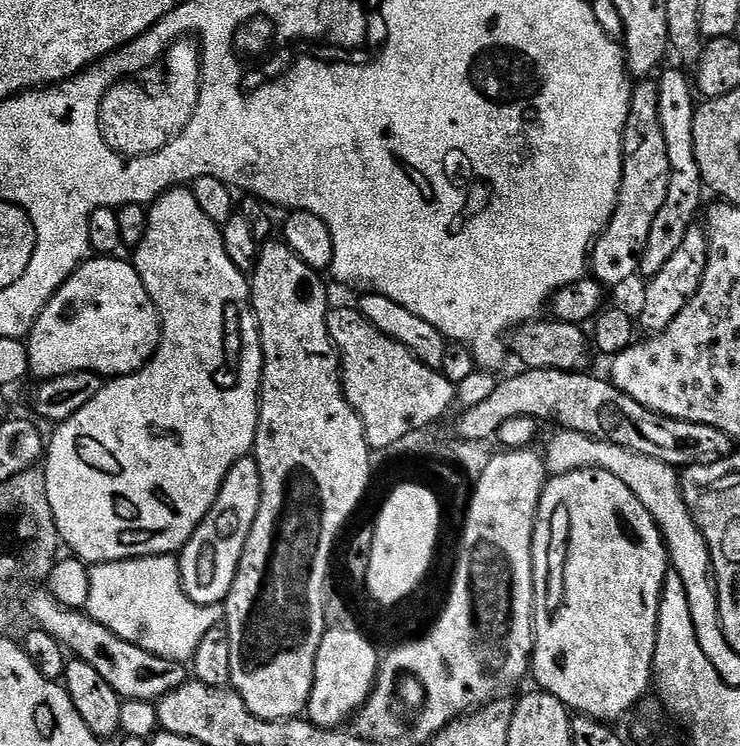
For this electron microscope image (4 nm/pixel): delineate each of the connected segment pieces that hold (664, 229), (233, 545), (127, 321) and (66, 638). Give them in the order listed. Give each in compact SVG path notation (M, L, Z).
M665 67L658 76L658 122L662 122L662 135L666 138L666 158L670 158L670 174L662 210L654 214L654 226L650 226L650 238L646 238L646 250L640 259L639 275L644 278L658 274L658 270L662 270L666 262L670 262L682 238L686 238L686 230L693 228L695 220L692 219L700 208L700 192L702 193L704 183L698 170L698 158L694 154L694 114L698 100L694 95L693 81L689 75L687 78L684 74L685 69L675 67Z
M255 458L240 460L232 467L230 474L226 474L214 506L210 506L206 518L198 530L194 530L178 556L180 581L185 594L195 604L223 604L230 594L230 586L234 586L234 574L238 574L238 562L250 538L261 498L262 478L258 462Z
M89 258L84 261L83 264L80 265L79 268L76 269L76 272L71 276L68 281L59 288L56 293L52 295L50 298L50 302L47 306L45 306L42 311L40 311L40 315L36 317L36 325L33 326L31 332L28 333L26 337L26 343L28 345L28 371L31 373L31 375L34 377L37 376L37 381L43 382L45 380L53 380L56 376L65 376L66 374L70 374L71 372L97 372L98 375L101 376L101 378L115 378L118 376L128 376L131 374L131 372L137 372L140 367L142 367L144 364L147 364L148 359L156 353L156 347L160 345L160 311L156 309L154 306L154 302L150 298L150 294L146 290L146 286L142 282L142 278L139 276L139 274L136 272L136 266L135 263L129 262L128 264L124 260L120 260L121 258Z
M36 590L27 597L26 616L35 627L41 628L60 643L75 659L90 662L98 674L124 700L159 701L161 696L180 688L189 679L190 672L181 661L167 660L150 654L114 634L106 626L92 619L87 611L78 608L64 608L52 597L51 591Z

